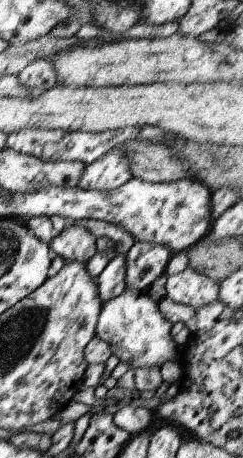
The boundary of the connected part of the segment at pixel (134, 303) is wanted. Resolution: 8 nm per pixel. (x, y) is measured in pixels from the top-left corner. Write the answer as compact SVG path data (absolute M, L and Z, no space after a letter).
M126 287L125 290L115 298L108 300L102 306L97 326L95 329L95 336L99 337L103 342L106 342L112 350L114 359L121 362L127 362L131 369L136 368L151 368L160 367L163 362L173 361L177 351L181 349L176 348L177 344L174 342L171 334L173 325L164 318L158 303L153 302L152 298L147 292L138 291L137 289L130 289Z

